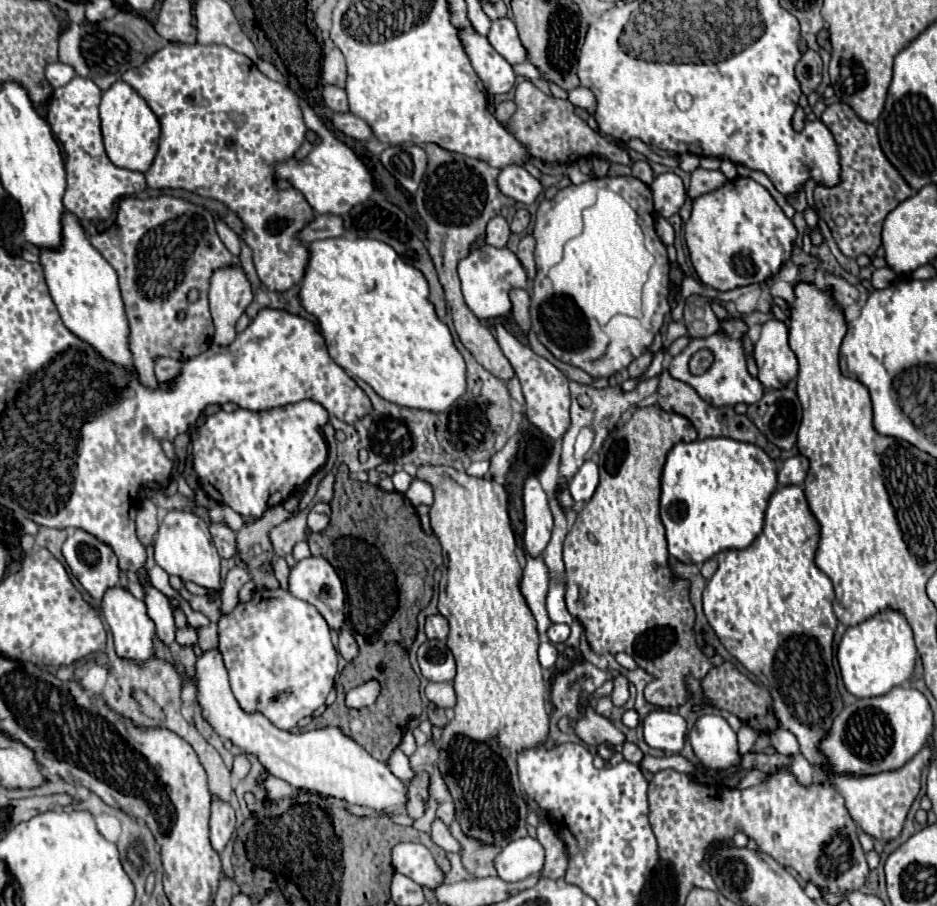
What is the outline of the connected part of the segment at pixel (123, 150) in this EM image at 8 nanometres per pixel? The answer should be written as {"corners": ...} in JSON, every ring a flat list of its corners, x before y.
{"corners":[[118,80,102,94,100,120,102,120,102,136,108,158,120,168,146,172,156,156,160,138,160,124,156,114,150,110,148,102,130,84]]}

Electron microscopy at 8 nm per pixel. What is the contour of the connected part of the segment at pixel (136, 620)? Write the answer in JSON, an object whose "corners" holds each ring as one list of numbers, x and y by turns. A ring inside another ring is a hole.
{"corners":[[116,586,116,588,110,588,104,594,100,610,102,610,102,616,106,618,106,622,108,622,110,630,112,630,114,648,116,648,116,654,120,658,132,660,134,664,146,664,156,656,156,650,154,650,156,626,154,626,154,622,150,620,148,612,146,612,144,600,136,600,128,590]]}

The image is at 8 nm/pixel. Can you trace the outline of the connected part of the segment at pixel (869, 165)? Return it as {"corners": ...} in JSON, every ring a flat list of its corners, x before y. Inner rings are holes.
{"corners":[[834,102,824,110,820,120,828,126,828,130,832,132,838,144,840,164,842,164,842,182,834,188,816,186,814,202,816,202,818,214,828,224,844,256,858,258,860,254,866,254,872,258,882,244,880,232,888,212,892,212,892,208,908,200,908,196,912,196,914,190,904,182,898,170,884,156,878,142,876,128,872,124,862,122,850,106]]}

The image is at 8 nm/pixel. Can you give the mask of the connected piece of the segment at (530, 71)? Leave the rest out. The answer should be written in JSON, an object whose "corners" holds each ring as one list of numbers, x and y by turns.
{"corners":[[524,62,524,64,514,64,514,72,518,74,518,76,522,76,522,78,526,78,526,80,530,80,530,82,536,82,536,80,540,80,540,72,530,64,530,62]]}

